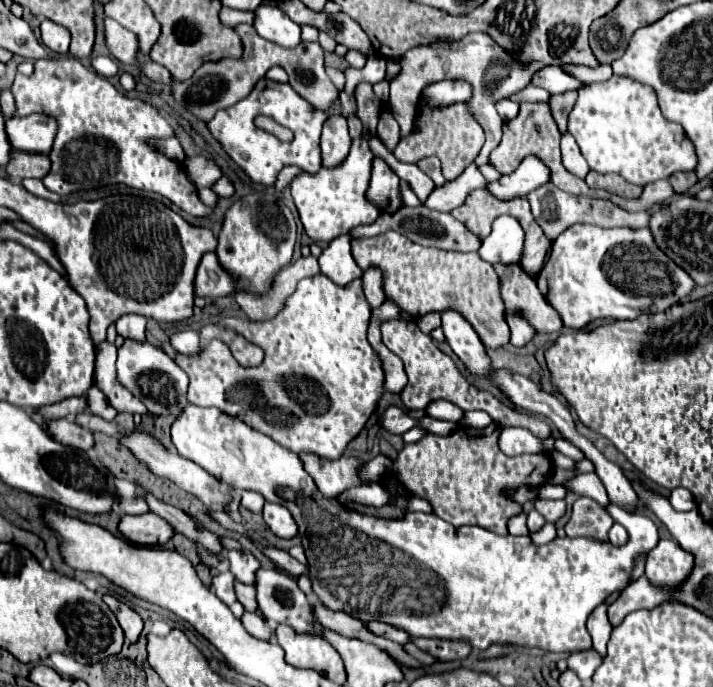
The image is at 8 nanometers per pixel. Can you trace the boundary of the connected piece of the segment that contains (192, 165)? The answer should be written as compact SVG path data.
M206 156L186 158L186 160L184 160L184 168L186 168L188 176L192 178L192 182L194 182L198 188L212 186L212 184L222 176L220 166L218 166L214 160L206 158Z

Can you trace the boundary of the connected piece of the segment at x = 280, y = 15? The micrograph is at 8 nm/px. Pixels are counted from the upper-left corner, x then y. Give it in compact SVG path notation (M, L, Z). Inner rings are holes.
M262 4L256 10L254 28L262 38L272 40L284 48L292 48L302 42L300 40L300 26L296 26L296 22L292 22L278 6L264 6Z

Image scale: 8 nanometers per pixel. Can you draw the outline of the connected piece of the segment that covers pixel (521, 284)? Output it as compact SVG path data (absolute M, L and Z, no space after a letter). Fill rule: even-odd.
M494 264L493 266L500 276L501 296L506 302L506 312L510 312L514 306L522 308L540 334L562 330L562 320L558 312L546 302L546 298L540 294L534 280L520 264Z

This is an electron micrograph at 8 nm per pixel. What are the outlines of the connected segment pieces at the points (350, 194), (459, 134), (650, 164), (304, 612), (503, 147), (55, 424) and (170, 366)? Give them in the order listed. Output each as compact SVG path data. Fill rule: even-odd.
M360 136L352 140L350 154L344 158L340 166L320 168L320 172L316 174L300 172L290 182L294 204L300 212L304 230L310 238L314 238L316 242L332 242L332 238L338 238L340 234L350 234L350 230L356 226L376 222L382 210L366 198L366 190L372 174L372 160L374 154L368 146L368 140L366 136Z
M422 96L420 104L418 104L418 112L422 112L422 114L418 114L418 118L416 118L416 132L408 134L406 138L400 138L398 146L394 148L394 156L400 162L418 162L426 156L438 156L442 160L442 172L444 172L446 180L454 180L462 170L466 170L463 160L466 159L467 152L472 152L470 156L474 156L474 158L478 156L480 148L484 146L484 130L470 114L466 102L432 108L432 106L428 106L426 98Z
M614 74L606 82L592 82L578 90L578 100L570 112L568 132L576 138L582 156L590 170L600 174L620 174L636 186L646 186L660 178L670 178L674 172L696 170L696 148L684 134L684 128L662 116L656 92L648 84L640 84L634 78Z
M260 568L256 572L256 584L254 586L256 586L258 608L272 624L288 624L300 634L310 632L314 628L316 618L312 614L312 604L308 602L304 592L298 588L294 576L290 576L282 570L276 570L276 568Z
M522 102L518 115L510 122L504 124L504 136L500 146L492 152L490 156L490 164L494 164L502 174L510 174L518 168L518 164L528 156L528 154L536 154L550 170L552 170L552 184L556 184L560 190L592 190L582 178L570 174L564 166L562 166L562 158L560 151L560 139L562 134L556 126L556 122L550 112L547 102Z
M58 418L50 422L50 434L54 440L78 448L78 450L88 450L94 446L94 436L90 430L78 426L72 418Z
M126 340L122 348L118 348L118 380L138 396L148 412L156 416L180 416L184 406L188 406L188 374L160 348L152 346L150 342L136 342Z

